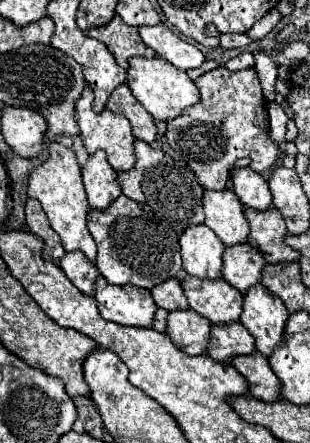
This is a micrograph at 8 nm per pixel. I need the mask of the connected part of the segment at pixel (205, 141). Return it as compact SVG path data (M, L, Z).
M218 67L200 75L194 83L200 91L200 103L186 107L184 115L168 119L164 137L196 173L198 183L204 189L226 189L228 173L242 157L252 159L250 169L256 173L268 171L282 153L278 143L268 137L264 97L256 69L228 71L226 67Z

